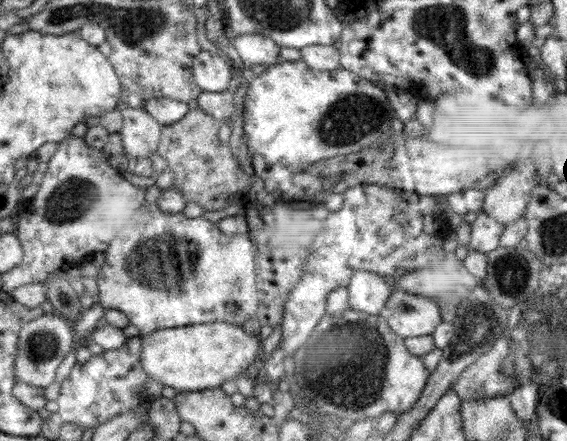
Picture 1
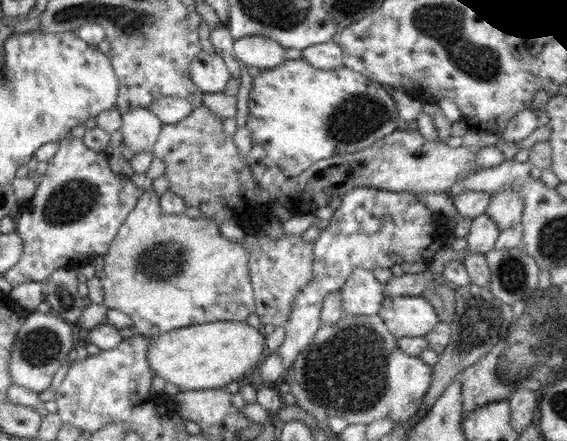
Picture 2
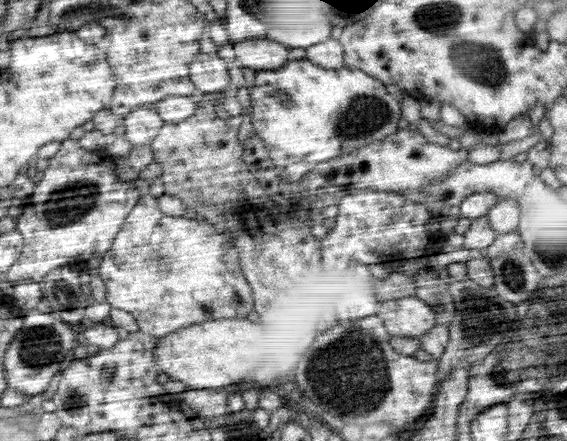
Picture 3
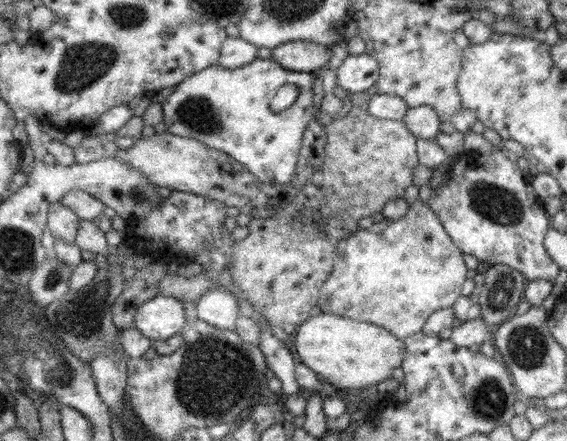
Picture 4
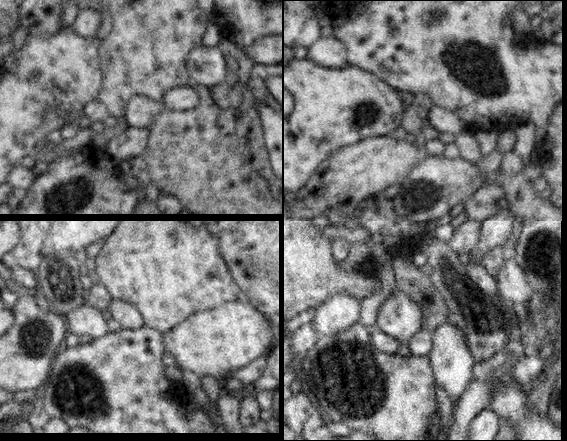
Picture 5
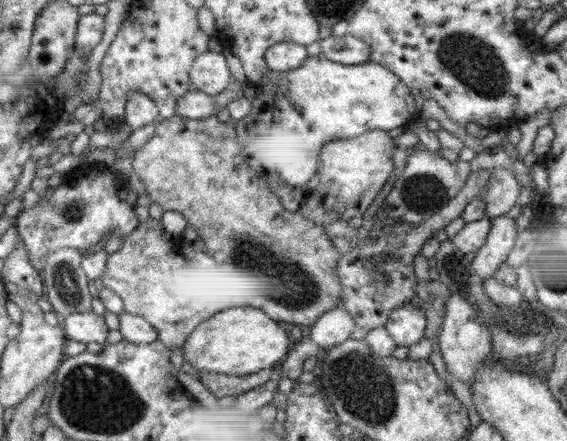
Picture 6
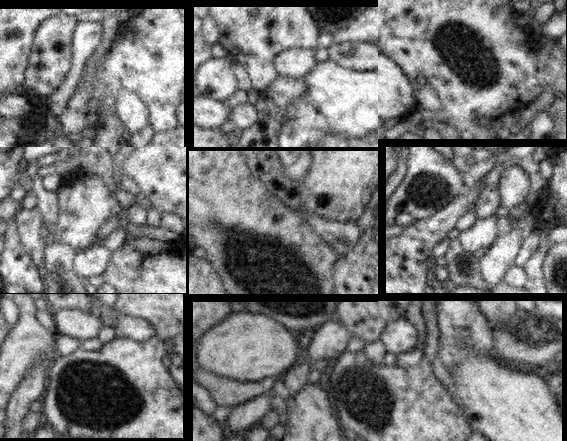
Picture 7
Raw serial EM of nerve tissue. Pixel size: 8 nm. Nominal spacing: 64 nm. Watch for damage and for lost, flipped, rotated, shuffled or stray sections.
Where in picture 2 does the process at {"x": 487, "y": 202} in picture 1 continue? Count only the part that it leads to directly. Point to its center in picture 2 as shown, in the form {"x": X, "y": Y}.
{"x": 505, "y": 208}

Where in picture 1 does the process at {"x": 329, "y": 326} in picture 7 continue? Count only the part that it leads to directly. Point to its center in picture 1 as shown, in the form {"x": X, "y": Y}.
{"x": 368, "y": 292}

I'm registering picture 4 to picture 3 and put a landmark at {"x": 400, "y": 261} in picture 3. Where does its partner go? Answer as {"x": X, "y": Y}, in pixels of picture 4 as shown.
{"x": 166, "y": 261}

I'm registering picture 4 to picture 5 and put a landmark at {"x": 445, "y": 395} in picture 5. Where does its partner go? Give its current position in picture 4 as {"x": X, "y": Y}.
{"x": 114, "y": 397}

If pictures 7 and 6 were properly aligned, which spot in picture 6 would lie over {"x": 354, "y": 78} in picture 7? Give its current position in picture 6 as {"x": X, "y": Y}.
{"x": 349, "y": 71}

